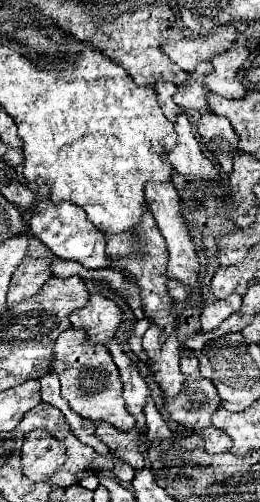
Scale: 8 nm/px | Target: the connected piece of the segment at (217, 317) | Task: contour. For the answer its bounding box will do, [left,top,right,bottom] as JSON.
[201,294,241,332]

